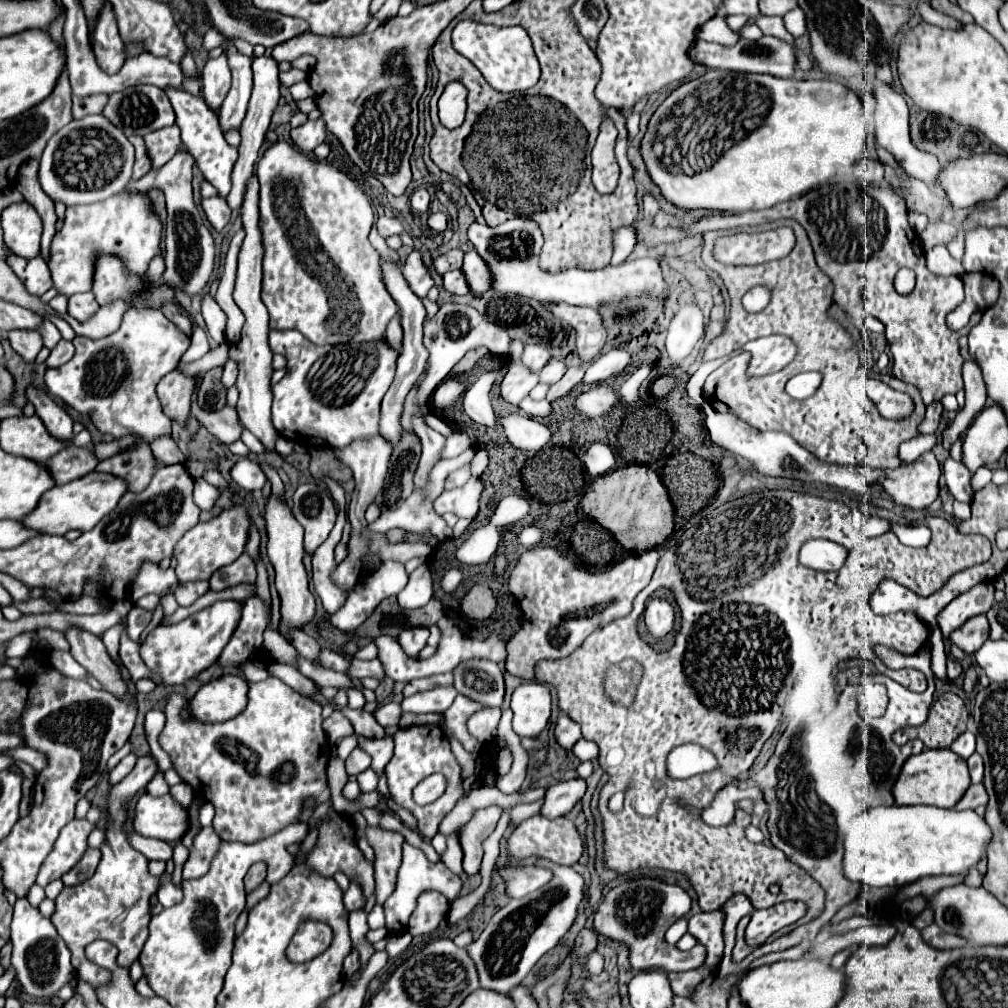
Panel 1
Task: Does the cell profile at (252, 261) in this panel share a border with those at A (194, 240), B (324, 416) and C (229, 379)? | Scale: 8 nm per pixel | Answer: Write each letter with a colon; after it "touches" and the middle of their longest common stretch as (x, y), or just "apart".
A: apart
B: touches (271, 418)
C: touches (238, 369)

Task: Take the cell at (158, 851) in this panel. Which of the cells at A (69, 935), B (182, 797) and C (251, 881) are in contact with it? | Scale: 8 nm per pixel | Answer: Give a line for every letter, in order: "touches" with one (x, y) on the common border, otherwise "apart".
A: touches (135, 848)
B: apart
C: apart

